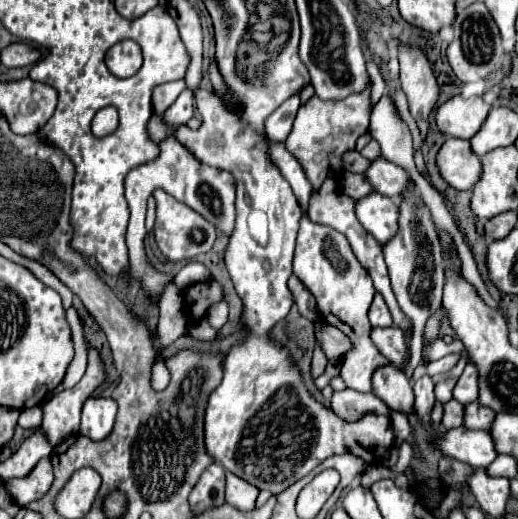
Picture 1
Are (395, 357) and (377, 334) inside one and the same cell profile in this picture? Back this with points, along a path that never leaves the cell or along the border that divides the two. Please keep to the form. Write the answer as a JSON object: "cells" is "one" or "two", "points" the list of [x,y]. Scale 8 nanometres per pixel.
{"cells":"one","points":[[386,347]]}

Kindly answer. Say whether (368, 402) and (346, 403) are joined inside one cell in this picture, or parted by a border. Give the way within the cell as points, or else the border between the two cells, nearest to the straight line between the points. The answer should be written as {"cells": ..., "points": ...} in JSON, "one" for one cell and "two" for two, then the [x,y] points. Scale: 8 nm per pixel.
{"cells":"one","points":[[357,404]]}

